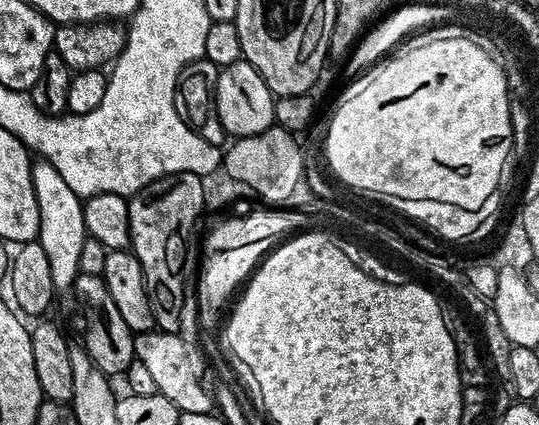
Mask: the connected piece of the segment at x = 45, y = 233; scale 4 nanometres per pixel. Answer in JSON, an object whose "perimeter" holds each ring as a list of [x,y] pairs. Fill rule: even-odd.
{"perimeter":[[[43,158],[35,159],[32,163],[32,190],[36,190],[36,206],[40,206],[40,230],[36,242],[44,246],[55,293],[69,293],[80,275],[80,253],[87,238],[83,197],[75,194],[56,166]]]}

